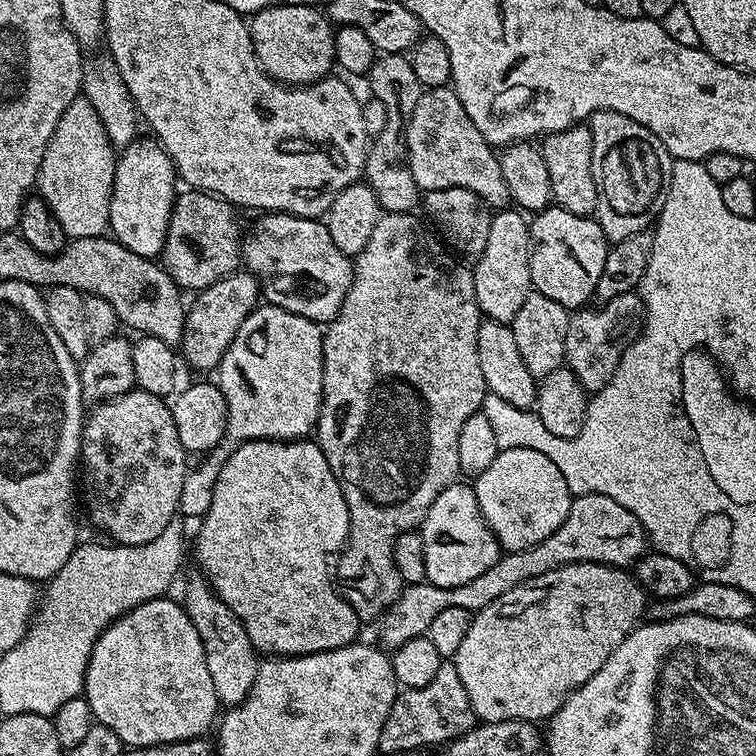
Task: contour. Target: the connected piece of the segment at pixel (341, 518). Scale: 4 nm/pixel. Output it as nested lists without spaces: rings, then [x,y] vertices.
[[[315,439],[245,440],[237,443],[222,466],[222,474],[218,474],[218,486],[214,486],[214,502],[210,502],[210,510],[199,524],[200,533],[196,536],[196,560],[201,568],[199,571],[210,581],[218,598],[222,598],[222,602],[226,602],[226,606],[234,610],[242,626],[246,626],[246,634],[250,634],[250,642],[255,646],[257,653],[267,654],[269,657],[309,656],[315,652],[329,652],[341,648],[359,637],[356,635],[362,628],[362,622],[357,618],[356,611],[340,595],[330,571],[330,561],[334,554],[339,553],[348,540],[348,507],[338,478],[334,478],[334,470],[330,470],[330,462],[326,462],[326,454],[322,454]]]

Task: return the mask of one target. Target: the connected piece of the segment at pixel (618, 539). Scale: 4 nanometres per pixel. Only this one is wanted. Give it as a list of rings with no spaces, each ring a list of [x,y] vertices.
[[[586,494],[573,499],[570,514],[566,514],[566,522],[550,534],[538,546],[509,552],[490,570],[478,574],[474,582],[466,582],[453,588],[439,588],[427,582],[409,584],[401,591],[387,612],[384,613],[380,624],[379,643],[385,649],[395,650],[402,642],[410,642],[410,638],[425,635],[434,622],[434,617],[441,610],[450,606],[462,606],[462,610],[473,614],[481,612],[494,598],[502,598],[506,590],[514,590],[514,586],[522,586],[550,570],[558,570],[567,564],[610,564],[613,566],[632,566],[649,551],[650,532],[626,510],[626,506],[614,502],[614,498],[606,498],[606,494]]]

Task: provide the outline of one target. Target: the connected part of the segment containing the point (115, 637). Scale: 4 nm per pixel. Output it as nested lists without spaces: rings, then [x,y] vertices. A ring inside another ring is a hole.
[[[168,599],[151,600],[120,616],[94,642],[88,659],[82,695],[90,702],[95,723],[114,730],[121,745],[130,748],[204,736],[207,728],[218,720],[216,708],[221,707],[221,702],[214,694],[214,678],[210,678],[210,669],[206,666],[202,638],[198,638],[198,630],[194,630],[194,622],[190,622],[183,603],[176,601],[175,604]]]

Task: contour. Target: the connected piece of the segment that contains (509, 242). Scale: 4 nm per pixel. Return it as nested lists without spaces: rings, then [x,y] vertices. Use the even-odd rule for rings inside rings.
[[[509,206],[497,211],[490,222],[490,235],[486,238],[486,250],[474,262],[474,294],[480,307],[481,317],[511,324],[513,318],[522,310],[529,292],[533,291],[530,278],[530,224],[523,211]]]

